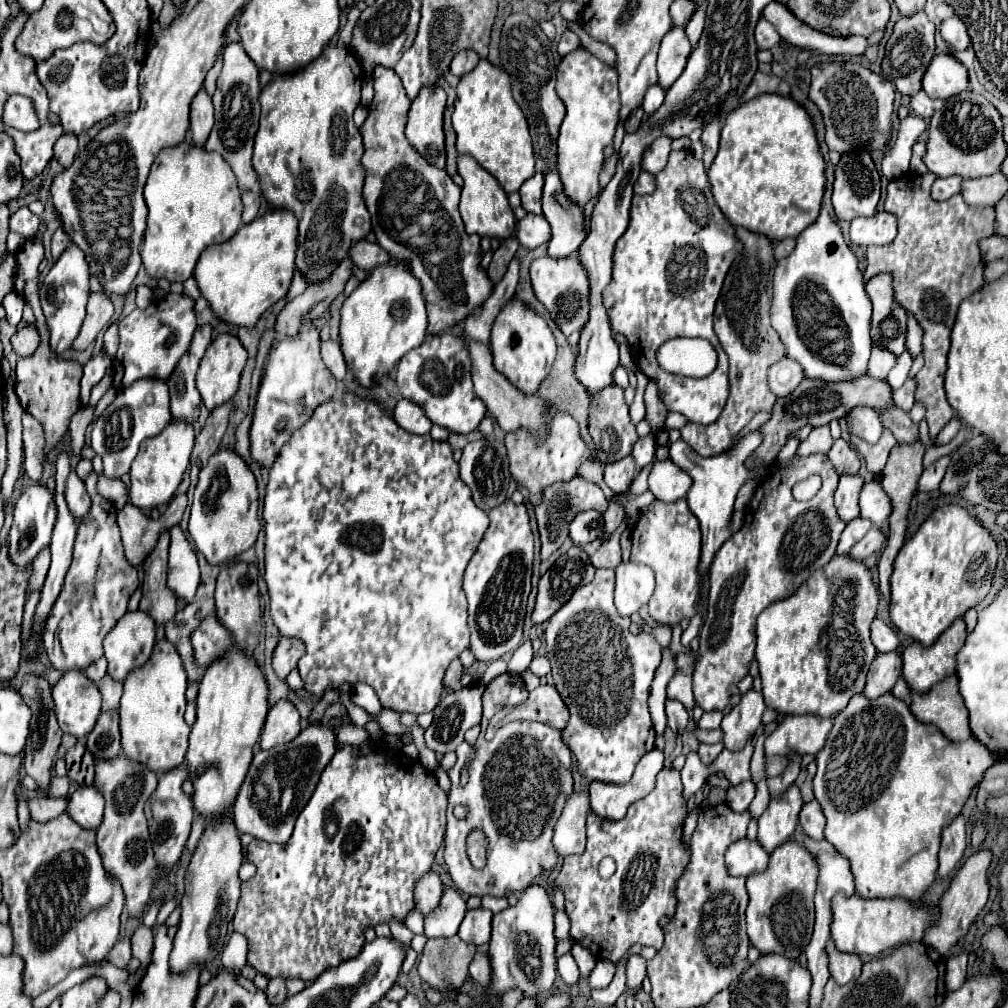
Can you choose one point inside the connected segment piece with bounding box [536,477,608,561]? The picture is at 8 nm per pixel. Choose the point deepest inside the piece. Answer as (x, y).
(562, 501)

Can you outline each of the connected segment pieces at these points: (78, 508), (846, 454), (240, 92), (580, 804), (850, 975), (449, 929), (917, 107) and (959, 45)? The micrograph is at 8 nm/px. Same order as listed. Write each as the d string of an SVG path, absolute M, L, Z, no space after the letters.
M74 469L70 471L70 475L66 479L66 501L68 501L70 511L74 513L76 523L82 523L86 511L90 509L90 497L88 497L84 479L80 479Z
M844 439L834 441L834 445L828 453L828 459L832 461L838 475L856 475L860 469L860 459L858 459L856 449L850 443L846 443Z
M228 43L224 49L224 65L216 81L216 93L214 93L214 109L216 109L216 123L212 127L212 133L204 145L208 151L216 151L224 157L224 161L232 167L240 191L254 189L258 185L258 175L252 167L252 147L254 147L254 135L258 131L258 119L260 119L260 83L258 83L258 67L252 63L252 59L246 55L240 43Z
M574 793L564 811L562 817L556 823L554 829L554 849L560 857L582 853L586 845L586 817L590 813L590 803L586 793Z
M832 939L828 941L828 945L824 947L824 951L828 953L830 975L836 979L838 985L846 985L846 983L854 981L856 977L860 977L860 973L862 973L862 959L858 955L840 953L834 947L834 941Z
M446 887L440 907L424 917L426 937L452 937L452 935L456 935L464 915L466 915L466 901L462 899L460 893Z
M924 91L920 93L914 93L910 97L910 107L914 111L914 115L922 117L922 119L930 119L934 115L936 109L940 109L944 105L944 101L938 101L938 99L930 99Z
M956 15L948 17L948 19L940 25L940 33L942 33L944 41L946 41L950 47L958 49L958 51L964 51L964 49L970 45L970 35L968 35L968 31L966 31L966 25L964 25L964 21L962 21L960 17L956 17Z

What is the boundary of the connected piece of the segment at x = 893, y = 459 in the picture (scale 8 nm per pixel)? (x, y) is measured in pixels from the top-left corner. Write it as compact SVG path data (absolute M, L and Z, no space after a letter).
M916 441L912 445L902 445L902 443L896 443L890 451L890 457L888 457L888 463L886 467L882 469L882 477L880 477L880 483L884 487L884 491L888 493L888 497L892 499L892 515L890 515L890 539L888 539L888 547L884 549L884 555L880 559L880 565L878 565L878 571L880 571L880 589L884 593L884 597L888 599L890 597L890 575L892 575L892 563L900 551L900 547L904 545L904 533L906 533L906 515L908 515L908 507L910 507L910 499L918 487L918 479L920 479L920 473L922 473L922 457L924 457L924 451L926 451L926 445L922 441Z

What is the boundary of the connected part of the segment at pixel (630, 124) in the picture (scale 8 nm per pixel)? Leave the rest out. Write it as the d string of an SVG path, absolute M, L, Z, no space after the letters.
M642 109L632 111L632 115L630 115L630 117L624 121L624 129L626 129L626 133L634 133L634 131L640 127L642 117L644 117L644 111L642 111Z

